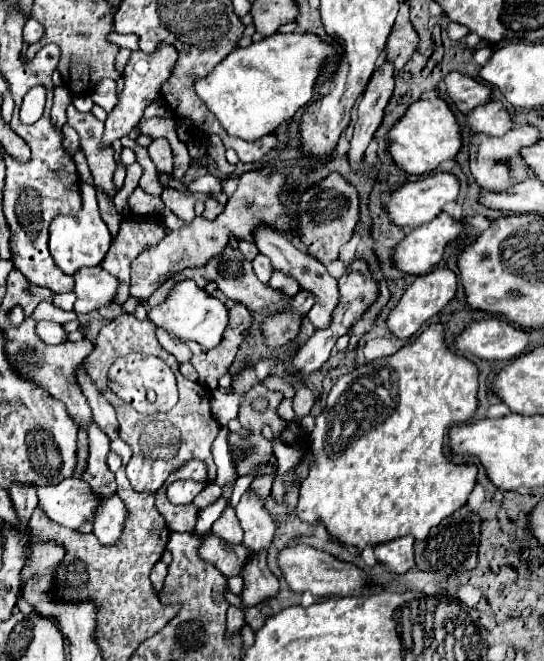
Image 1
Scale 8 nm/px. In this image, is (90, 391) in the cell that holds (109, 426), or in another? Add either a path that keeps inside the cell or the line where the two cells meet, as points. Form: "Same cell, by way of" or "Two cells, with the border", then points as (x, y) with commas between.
Same cell, by way of (98, 411)

